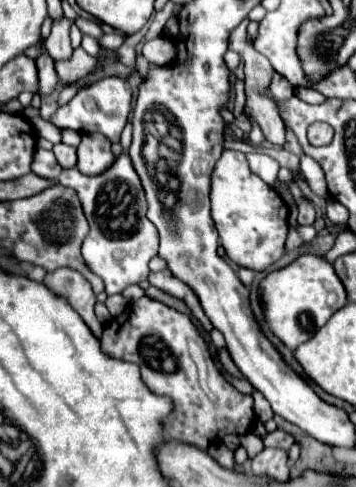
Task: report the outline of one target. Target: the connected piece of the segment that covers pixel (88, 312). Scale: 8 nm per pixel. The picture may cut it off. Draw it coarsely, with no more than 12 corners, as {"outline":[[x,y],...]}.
{"outline":[[73,269],[45,275],[43,285],[63,297],[99,339],[95,293]]}

